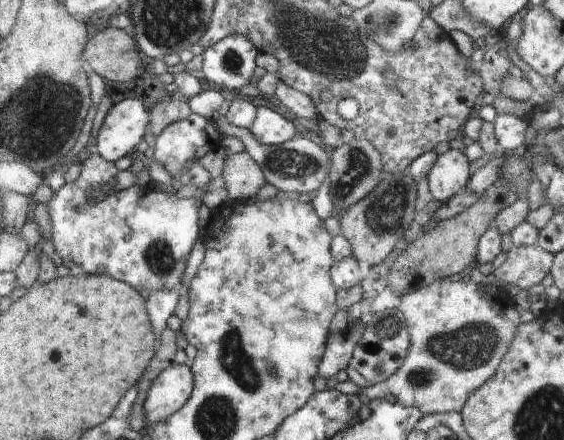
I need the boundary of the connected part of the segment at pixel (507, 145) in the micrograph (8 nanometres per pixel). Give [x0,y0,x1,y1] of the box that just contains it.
[494,113,528,153]

